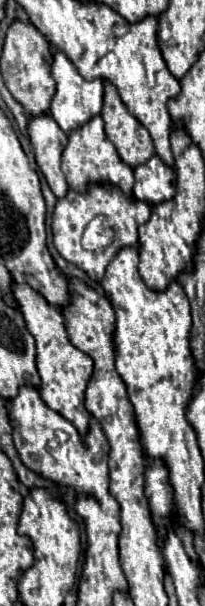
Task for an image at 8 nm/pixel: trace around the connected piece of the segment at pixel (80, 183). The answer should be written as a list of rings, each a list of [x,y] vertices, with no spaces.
[[[100,114],[68,134],[68,144],[62,152],[62,172],[66,176],[68,186],[78,192],[84,190],[88,182],[110,182],[126,194],[130,194],[134,186],[134,172],[128,164],[122,162],[120,154],[116,152],[116,146],[104,134],[104,122]]]

